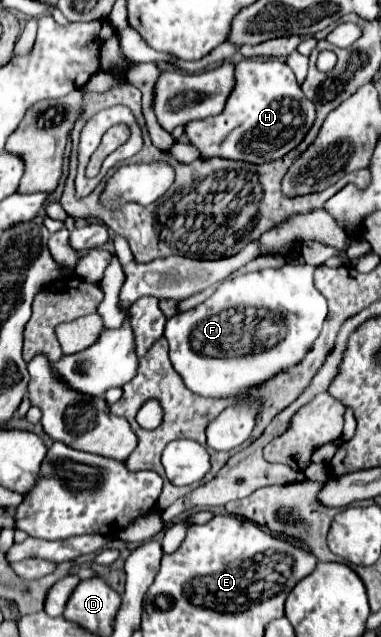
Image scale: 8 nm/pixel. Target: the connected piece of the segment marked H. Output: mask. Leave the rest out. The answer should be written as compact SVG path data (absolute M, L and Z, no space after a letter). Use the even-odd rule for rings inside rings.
M244 59L236 63L236 85L232 93L228 95L226 107L220 115L202 119L202 121L190 121L184 127L184 133L190 141L200 151L200 158L210 159L212 157L221 157L222 159L234 159L234 161L246 161L246 163L268 163L284 157L288 151L292 151L308 133L316 119L316 111L312 101L308 101L296 83L296 77L292 69L280 61L280 59Z

